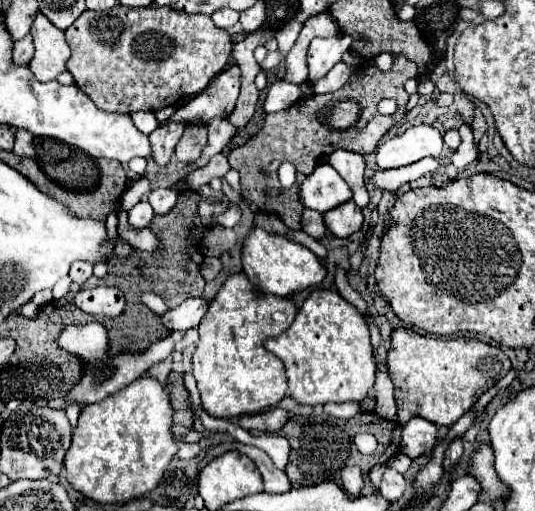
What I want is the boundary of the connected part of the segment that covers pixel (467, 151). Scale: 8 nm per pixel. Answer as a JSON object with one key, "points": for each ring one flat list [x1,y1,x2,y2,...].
{"points":[[468,124,460,126,460,136,462,136,462,144,452,156,452,164,456,168,464,168,479,158,479,150,473,144,472,130]]}

